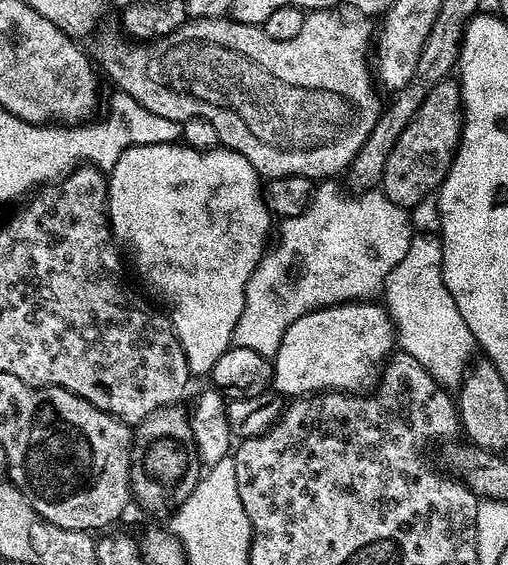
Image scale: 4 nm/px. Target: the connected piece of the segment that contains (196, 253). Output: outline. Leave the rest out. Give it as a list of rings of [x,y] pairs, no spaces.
[[[185,143],[132,147],[128,151],[124,151],[124,155],[120,155],[120,159],[114,165],[114,168],[109,170],[108,216],[110,219],[110,232],[115,242],[124,250],[132,269],[132,264],[134,264],[134,269],[142,276],[143,283],[151,285],[154,288],[155,295],[163,301],[161,304],[164,306],[172,327],[180,339],[180,347],[188,359],[191,374],[195,378],[205,378],[212,371],[212,367],[216,367],[216,359],[220,359],[220,355],[224,355],[224,351],[230,348],[234,339],[236,319],[240,319],[240,311],[244,311],[246,284],[252,275],[252,271],[256,271],[262,257],[268,252],[268,242],[272,237],[272,225],[270,229],[272,214],[270,208],[266,206],[264,185],[260,180],[260,174],[252,167],[252,163],[248,163],[248,159],[244,159],[244,155],[225,147],[194,149]]]

